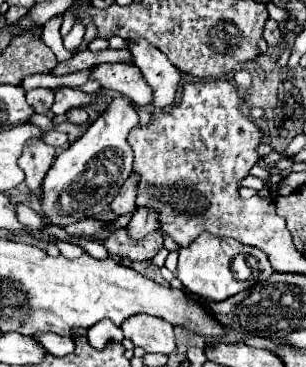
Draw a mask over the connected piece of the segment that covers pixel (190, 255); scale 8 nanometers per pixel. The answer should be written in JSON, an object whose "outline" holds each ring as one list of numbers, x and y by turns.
{"outline":[[201,233,189,247,179,249,179,263,177,263,177,275,175,277,183,283,183,287,187,291,191,291,193,295,199,295,201,299,207,299,207,301,225,301,231,295,247,289,247,283,245,281,237,281,233,277,233,271,231,271,231,261,239,253,253,255,259,261,259,269,261,269,263,277,269,277,273,273,271,263,269,263,267,255,261,249,243,245,243,243,235,241,235,239,213,237,211,233]]}

